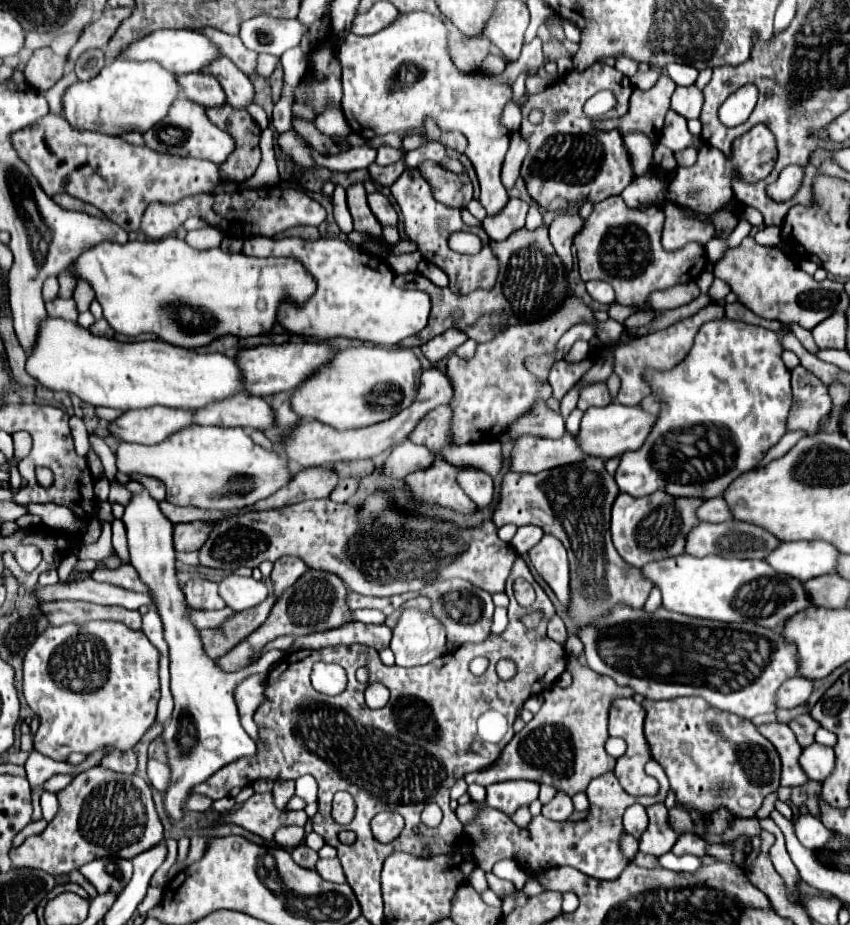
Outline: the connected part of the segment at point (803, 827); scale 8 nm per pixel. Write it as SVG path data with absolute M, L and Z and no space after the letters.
M800 813L794 819L794 829L800 843L808 849L820 849L834 833L830 833L812 813Z

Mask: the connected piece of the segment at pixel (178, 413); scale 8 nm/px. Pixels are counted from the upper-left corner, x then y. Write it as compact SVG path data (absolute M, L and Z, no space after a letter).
M156 405L150 409L134 409L122 413L118 421L108 423L108 433L118 441L156 445L188 425L192 425L192 411L166 409Z

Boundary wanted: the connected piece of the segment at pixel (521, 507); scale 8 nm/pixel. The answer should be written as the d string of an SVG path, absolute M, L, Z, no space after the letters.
M586 457L574 465L554 467L536 475L506 473L500 483L500 497L492 513L496 527L512 523L536 525L562 541L570 561L570 605L572 625L586 625L602 613L610 613L616 603L642 609L652 583L642 577L638 567L628 565L614 549L610 539L610 509L620 489L614 475L606 473L604 459Z

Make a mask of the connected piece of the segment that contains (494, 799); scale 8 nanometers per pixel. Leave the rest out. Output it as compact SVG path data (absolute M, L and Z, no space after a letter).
M502 781L486 787L486 803L511 816L520 805L538 799L538 783L534 781Z

